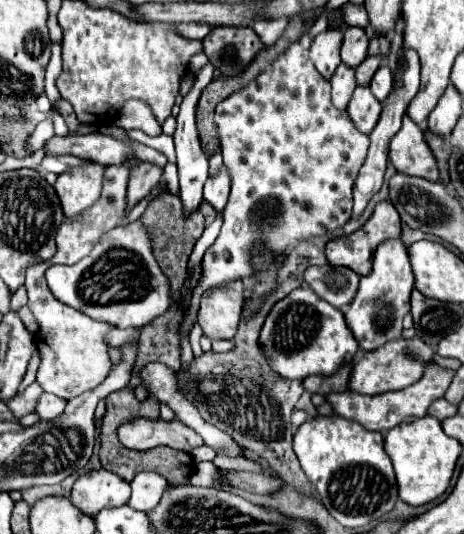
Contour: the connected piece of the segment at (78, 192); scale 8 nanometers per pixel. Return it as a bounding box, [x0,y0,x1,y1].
[55,162,105,218]

